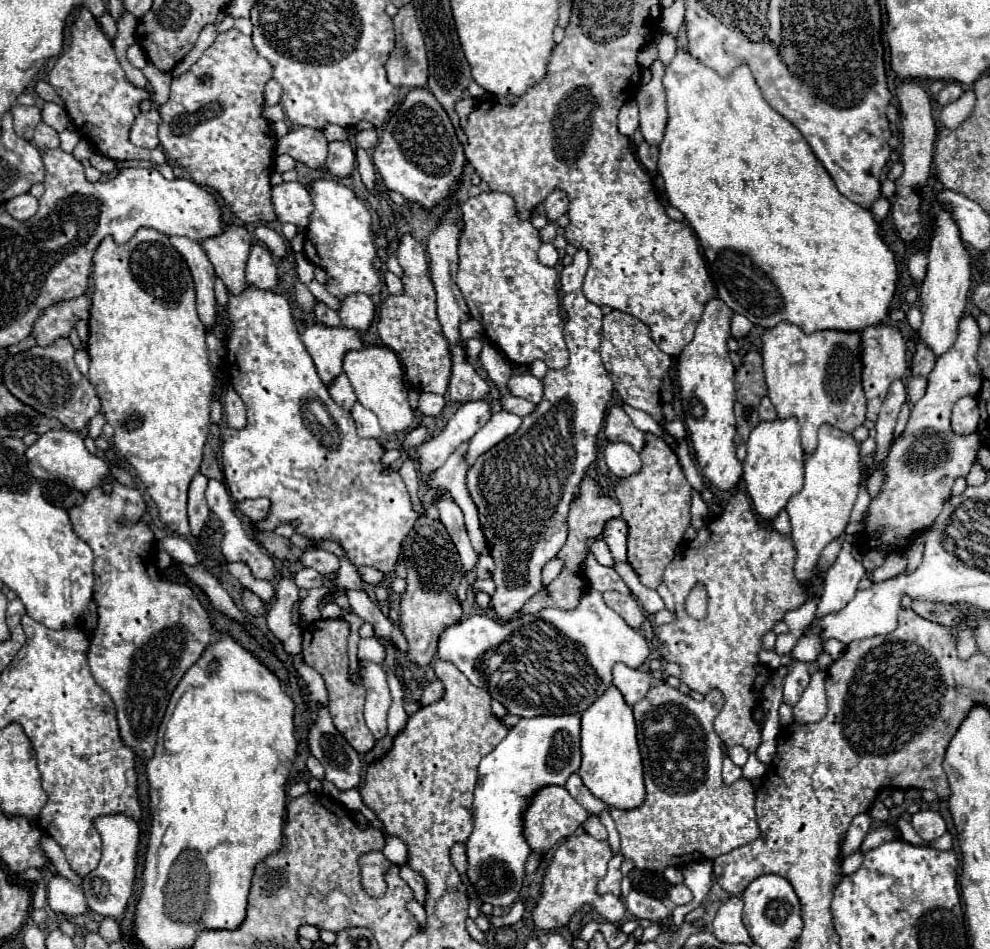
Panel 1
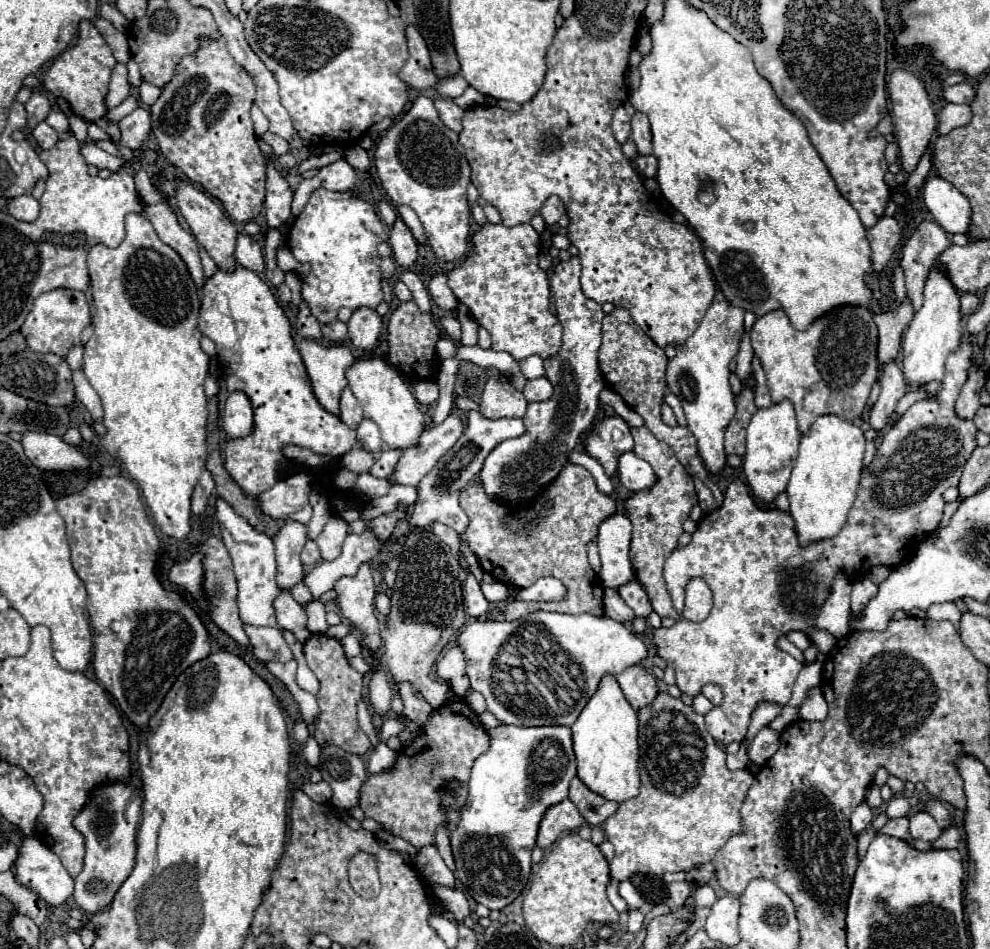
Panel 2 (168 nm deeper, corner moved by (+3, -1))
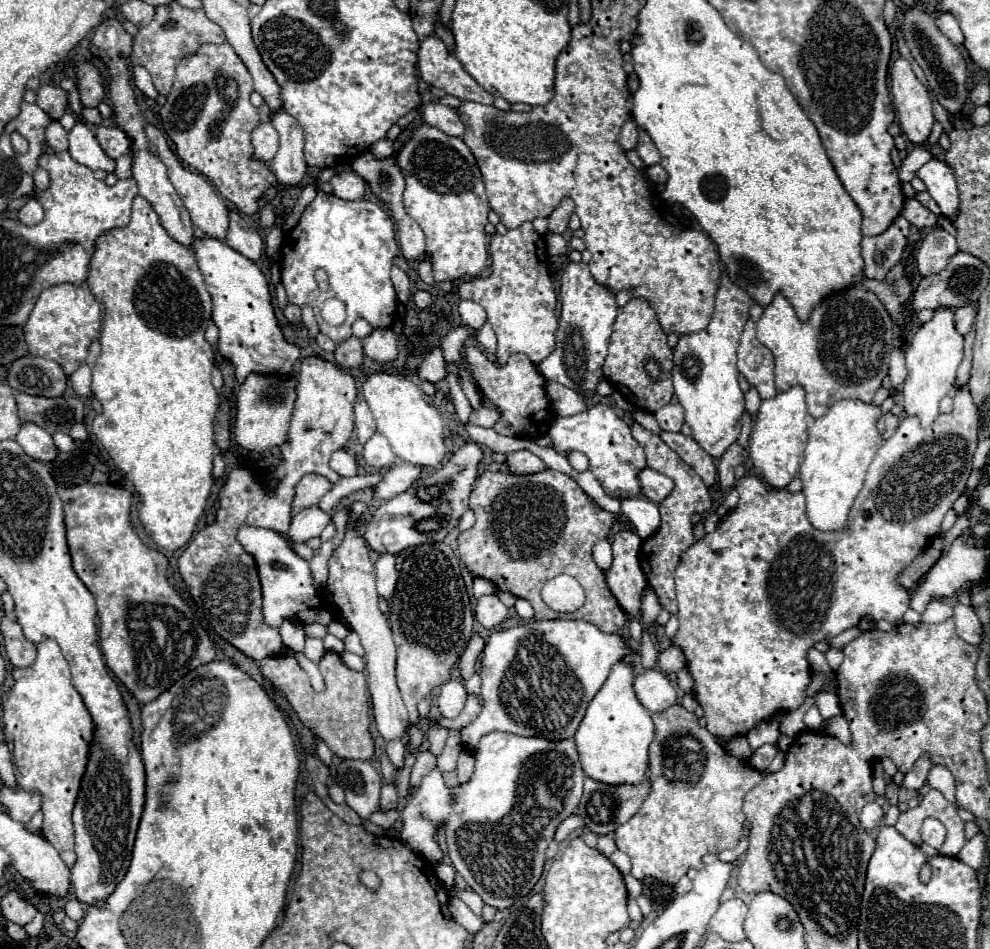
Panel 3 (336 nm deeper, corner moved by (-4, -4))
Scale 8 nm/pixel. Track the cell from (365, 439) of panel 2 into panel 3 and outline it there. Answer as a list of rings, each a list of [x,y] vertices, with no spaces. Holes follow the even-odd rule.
[[[373,434],[365,446],[363,446],[363,458],[375,468],[375,470],[387,470],[395,464],[395,454],[389,448],[389,442],[383,434]]]

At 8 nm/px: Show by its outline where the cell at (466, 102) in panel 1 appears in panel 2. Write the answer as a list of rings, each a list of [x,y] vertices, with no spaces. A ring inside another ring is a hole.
[[[434,99],[434,107],[438,109],[440,121],[448,129],[452,129],[456,133],[462,131],[462,115],[464,115],[464,109],[460,109],[458,105],[454,105],[450,99]]]

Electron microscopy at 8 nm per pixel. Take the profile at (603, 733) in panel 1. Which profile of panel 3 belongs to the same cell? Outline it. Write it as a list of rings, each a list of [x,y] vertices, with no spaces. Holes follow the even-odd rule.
[[[619,662],[591,700],[575,734],[581,768],[589,778],[603,784],[641,784],[647,778],[647,750],[651,740],[653,720],[633,692],[633,668]]]

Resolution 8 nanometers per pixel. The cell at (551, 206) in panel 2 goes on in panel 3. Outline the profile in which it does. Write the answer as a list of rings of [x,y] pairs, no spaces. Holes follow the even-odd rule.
[[[565,198],[561,200],[561,204],[553,210],[553,214],[549,216],[549,230],[551,232],[557,232],[557,234],[563,234],[567,230],[567,224],[569,224],[569,216],[573,214],[575,210],[575,204],[573,200]]]

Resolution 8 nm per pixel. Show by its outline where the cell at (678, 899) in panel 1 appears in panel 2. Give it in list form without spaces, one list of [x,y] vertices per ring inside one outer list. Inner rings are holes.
[[[674,881],[668,885],[668,893],[670,893],[670,899],[676,903],[676,907],[682,907],[686,897],[692,893],[692,887],[686,881]]]

